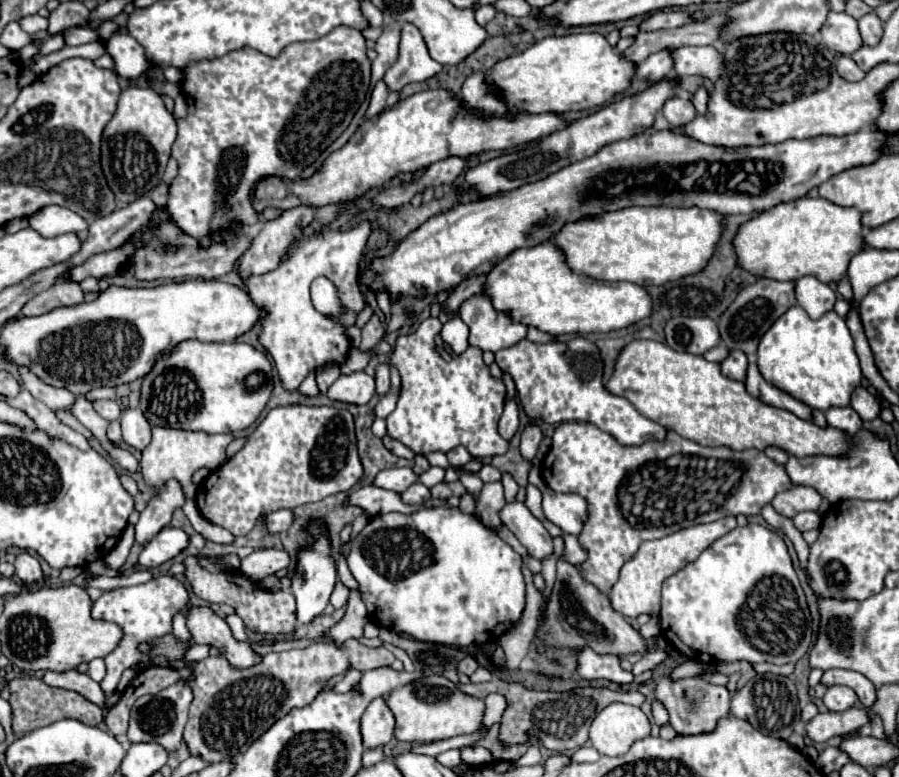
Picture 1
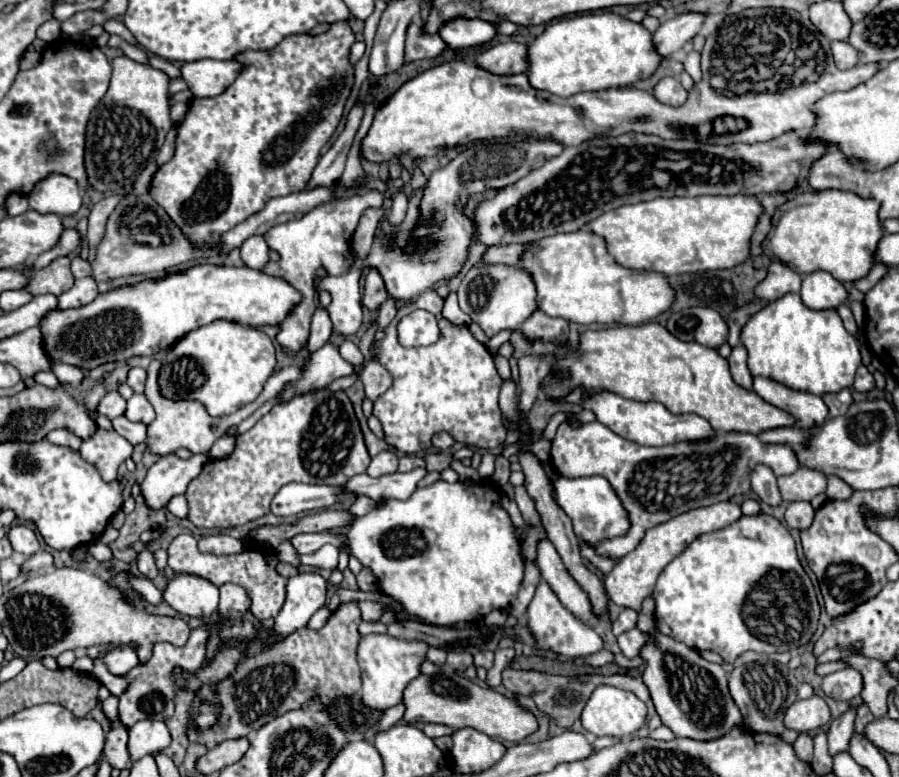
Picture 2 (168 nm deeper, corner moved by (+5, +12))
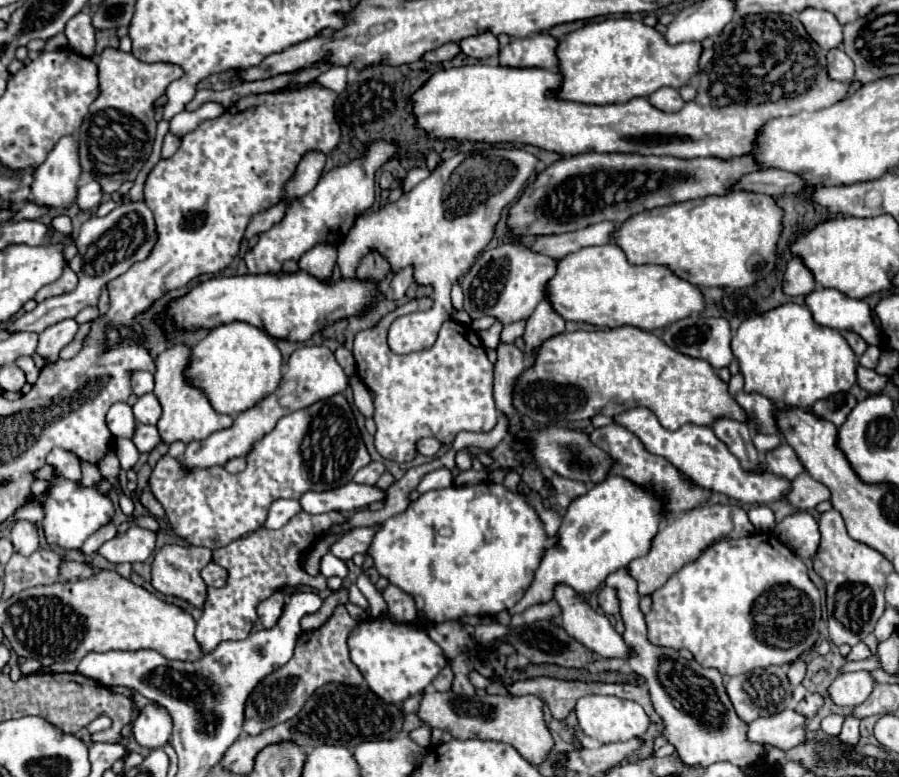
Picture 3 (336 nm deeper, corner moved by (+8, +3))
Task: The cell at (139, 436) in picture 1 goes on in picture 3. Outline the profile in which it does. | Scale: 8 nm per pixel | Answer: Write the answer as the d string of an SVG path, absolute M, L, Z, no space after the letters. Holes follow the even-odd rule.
M153 394L141 396L133 406L133 416L139 424L157 424L161 416L161 406L157 398L153 398Z

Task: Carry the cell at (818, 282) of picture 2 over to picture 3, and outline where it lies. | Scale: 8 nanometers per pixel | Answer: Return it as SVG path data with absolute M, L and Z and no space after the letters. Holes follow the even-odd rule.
M817 288L805 296L813 320L835 330L853 330L867 344L879 344L879 330L871 318L871 308L863 300L849 298L835 288Z

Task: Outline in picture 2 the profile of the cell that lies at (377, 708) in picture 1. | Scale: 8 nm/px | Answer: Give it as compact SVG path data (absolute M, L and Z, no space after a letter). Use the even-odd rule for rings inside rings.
M388 633L362 635L358 643L358 665L362 669L362 701L372 709L388 709L402 701L406 685L420 675L428 645L424 641L400 641Z

